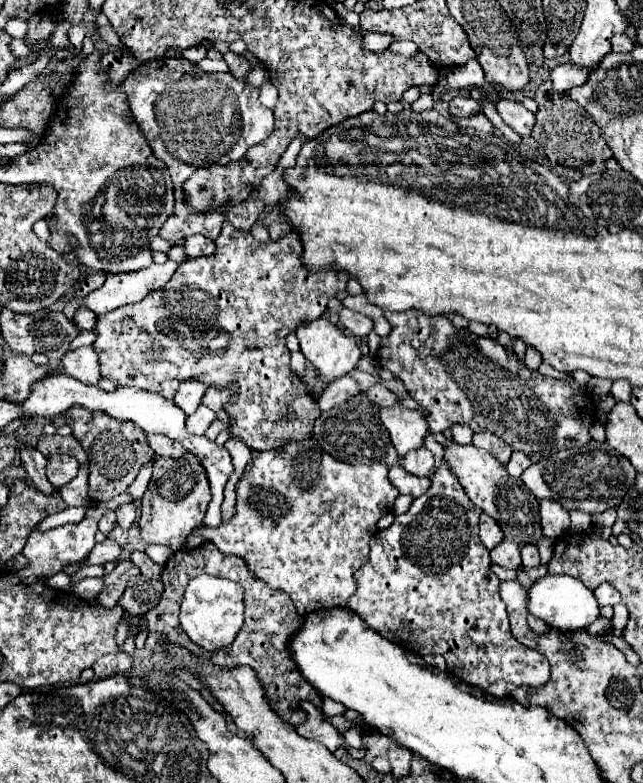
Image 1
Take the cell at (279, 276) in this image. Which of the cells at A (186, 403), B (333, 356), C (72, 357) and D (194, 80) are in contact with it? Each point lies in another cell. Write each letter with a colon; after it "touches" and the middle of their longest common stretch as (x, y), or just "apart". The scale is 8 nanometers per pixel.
A: touches (185, 380)
B: touches (307, 319)
C: touches (97, 359)
D: touches (233, 226)

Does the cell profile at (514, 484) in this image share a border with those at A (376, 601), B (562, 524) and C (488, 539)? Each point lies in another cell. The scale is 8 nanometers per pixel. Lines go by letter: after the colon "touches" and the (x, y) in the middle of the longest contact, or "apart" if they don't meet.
A: touches (462, 485)
B: touches (540, 519)
C: touches (496, 522)

